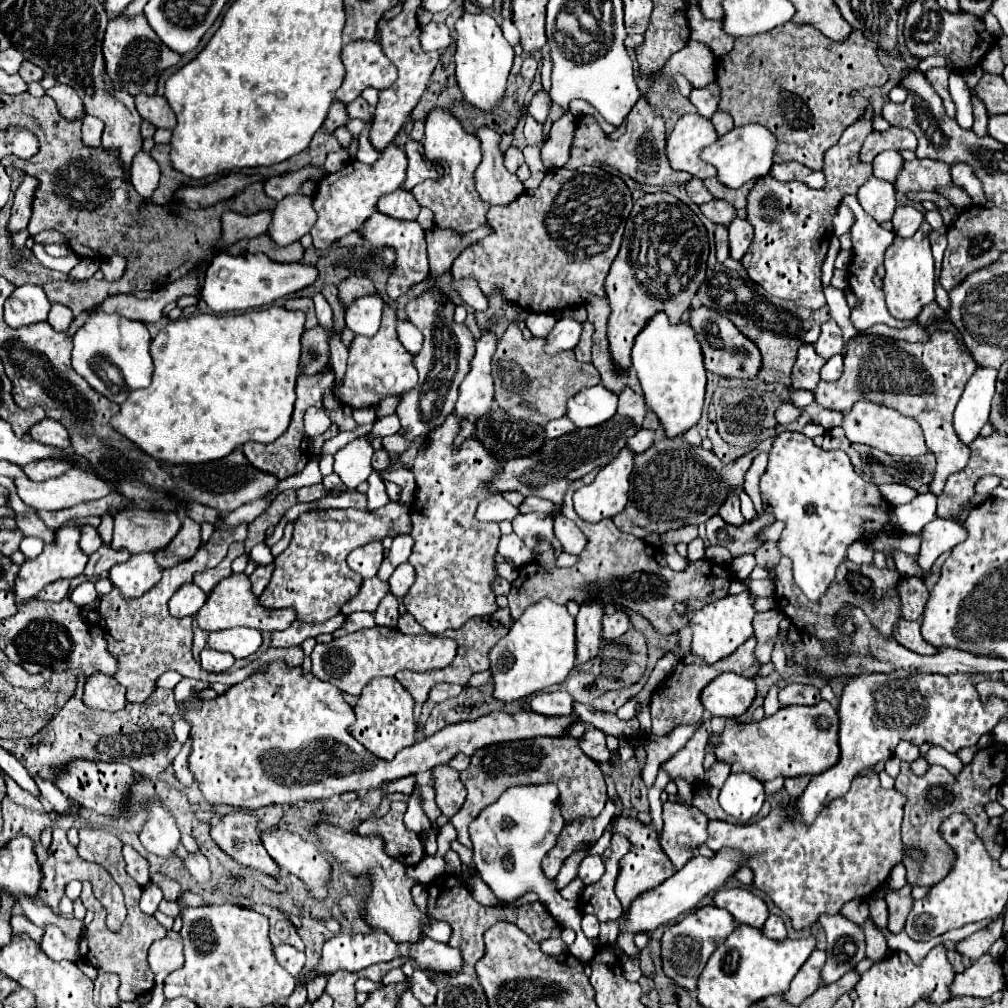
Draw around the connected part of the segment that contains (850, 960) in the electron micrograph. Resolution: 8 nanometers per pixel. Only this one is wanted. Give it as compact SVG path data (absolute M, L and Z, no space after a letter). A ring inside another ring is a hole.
M820 914L818 922L828 938L828 962L822 970L822 984L830 984L866 958L864 928L842 914Z

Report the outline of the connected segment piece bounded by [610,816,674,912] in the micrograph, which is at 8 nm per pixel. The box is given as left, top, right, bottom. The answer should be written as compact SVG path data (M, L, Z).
M616 816L610 822L610 828L612 828L612 832L620 832L622 836L626 836L634 844L634 852L630 852L620 862L620 878L616 879L615 884L616 896L620 898L622 906L624 906L624 912L628 912L630 904L640 894L644 894L648 890L654 890L656 886L660 886L660 882L664 882L668 876L672 876L674 874L674 866L672 866L672 862L668 862L668 856L662 852L662 848L658 844L658 834L656 834L656 830L652 826L640 824L638 820L628 818L628 816Z

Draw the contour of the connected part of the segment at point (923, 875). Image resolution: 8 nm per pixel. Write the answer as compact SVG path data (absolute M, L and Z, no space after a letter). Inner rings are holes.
M902 761L900 772L895 778L894 784L895 789L907 797L907 802L904 804L904 820L902 820L902 842L904 842L906 848L918 846L918 848L922 848L926 852L926 860L922 862L922 866L914 864L908 858L904 860L910 884L916 884L916 886L934 886L936 882L940 882L952 870L952 864L956 862L956 852L942 838L938 828L940 828L940 824L948 816L952 816L956 812L966 814L970 818L970 822L976 828L978 838L986 846L986 852L992 858L1000 858L1002 850L1006 848L1006 840L1004 840L1000 830L996 830L996 828L992 828L988 824L988 816L984 812L984 804L990 802L990 800L996 800L996 796L1000 792L1000 786L990 786L990 788L954 788L956 776L952 776L942 766L930 766L924 776L917 776L913 772L908 771L912 771L910 765Z

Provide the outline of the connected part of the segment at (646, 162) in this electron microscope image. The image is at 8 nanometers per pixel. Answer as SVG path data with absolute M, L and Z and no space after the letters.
M642 96L640 102L632 108L628 114L626 130L618 138L610 138L602 132L598 120L594 116L578 116L576 118L576 130L570 150L570 160L566 162L566 170L576 170L582 164L608 164L622 172L624 176L634 178L640 184L648 186L664 186L664 184L684 184L688 182L690 174L674 170L664 154L666 146L666 126L664 118L656 112L656 108L650 104L648 96Z

